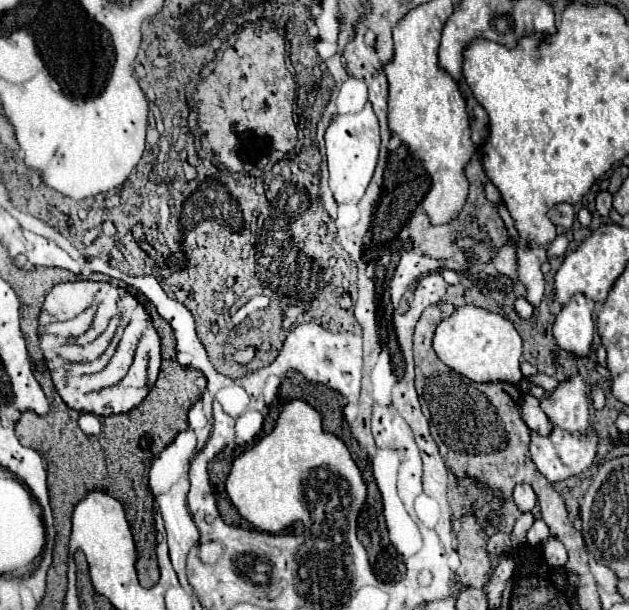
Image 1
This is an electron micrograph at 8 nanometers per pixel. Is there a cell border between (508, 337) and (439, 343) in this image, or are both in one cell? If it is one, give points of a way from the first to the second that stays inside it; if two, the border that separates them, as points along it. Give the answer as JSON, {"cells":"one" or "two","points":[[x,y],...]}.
{"cells":"one","points":[[483,326]]}

